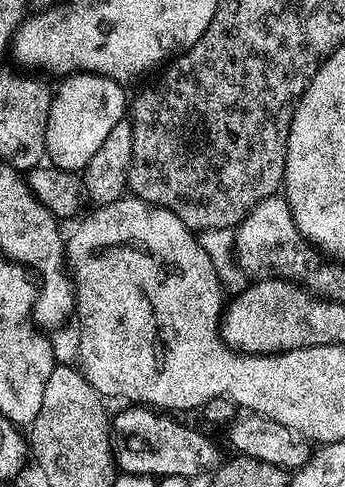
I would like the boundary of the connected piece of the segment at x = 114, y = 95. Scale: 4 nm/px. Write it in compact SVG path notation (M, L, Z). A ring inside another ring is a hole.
M75 72L67 75L59 88L55 87L48 114L48 130L46 131L46 156L55 168L63 168L69 172L81 173L89 165L90 159L104 146L104 138L112 134L112 126L120 122L128 112L128 96L121 83L111 80L109 76L97 76L95 72Z

